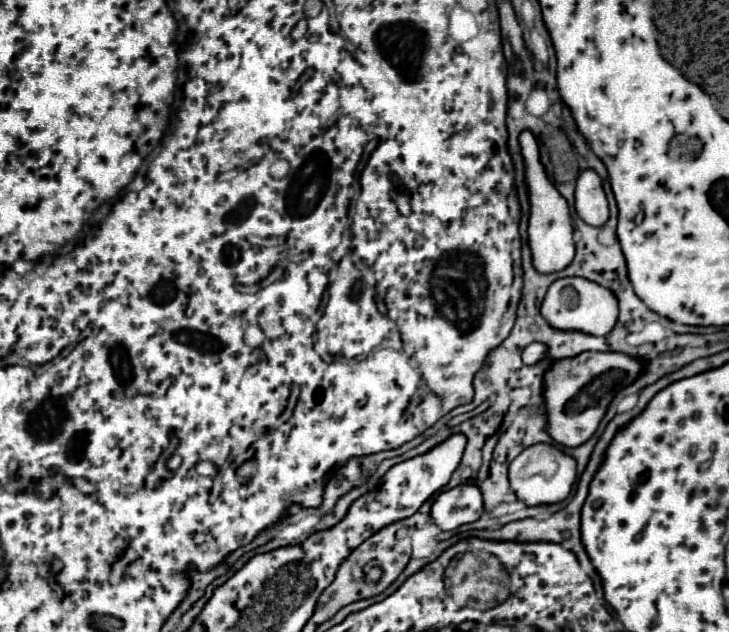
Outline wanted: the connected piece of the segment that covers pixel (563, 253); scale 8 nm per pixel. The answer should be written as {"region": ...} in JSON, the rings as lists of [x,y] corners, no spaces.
{"region":[[[523,131],[519,135],[523,165],[525,165],[525,185],[529,193],[529,249],[533,257],[533,267],[539,273],[557,273],[565,269],[575,257],[575,241],[573,241],[573,227],[571,215],[565,197],[555,189],[555,185],[547,179],[547,173],[539,159],[539,143],[531,131]]]}

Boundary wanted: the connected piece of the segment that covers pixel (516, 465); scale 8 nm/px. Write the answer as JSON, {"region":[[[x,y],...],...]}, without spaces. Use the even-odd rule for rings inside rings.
{"region":[[[547,443],[527,447],[509,465],[511,487],[517,495],[517,499],[523,501],[525,505],[549,505],[549,503],[559,503],[559,501],[567,499],[567,495],[571,493],[575,475],[577,475],[575,459],[565,455],[563,451],[559,451],[555,445],[547,445]],[[525,473],[533,473],[533,475],[525,475]]]}

